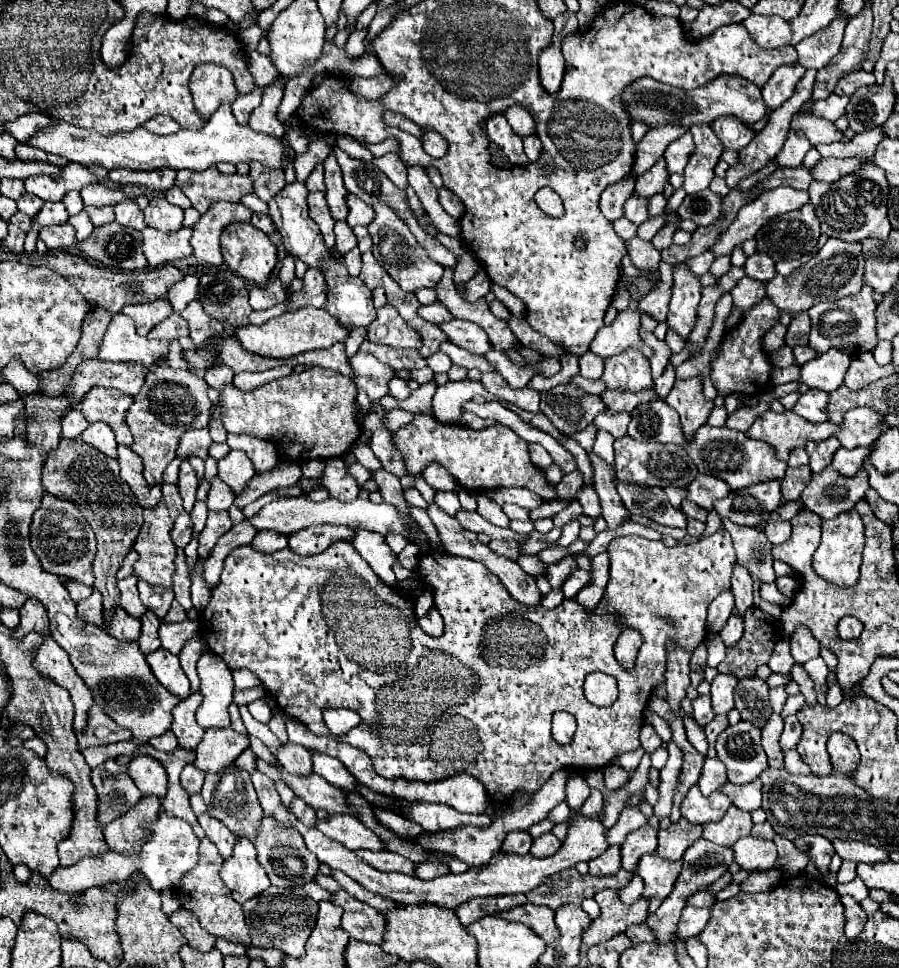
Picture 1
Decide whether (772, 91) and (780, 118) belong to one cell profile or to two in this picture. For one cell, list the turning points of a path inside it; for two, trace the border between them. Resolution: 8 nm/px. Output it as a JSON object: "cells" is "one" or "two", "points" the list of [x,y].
{"cells":"two","points":[[772,110],[779,108],[786,100],[792,97],[796,84],[806,73],[806,69]]}

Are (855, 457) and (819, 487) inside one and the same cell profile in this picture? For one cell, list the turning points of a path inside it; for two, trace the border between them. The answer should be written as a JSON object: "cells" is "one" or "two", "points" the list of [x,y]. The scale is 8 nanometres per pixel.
{"cells":"two","points":[[831,465],[832,468],[835,468],[840,474],[842,474],[842,476],[847,477],[855,476],[861,469],[863,469]]}

